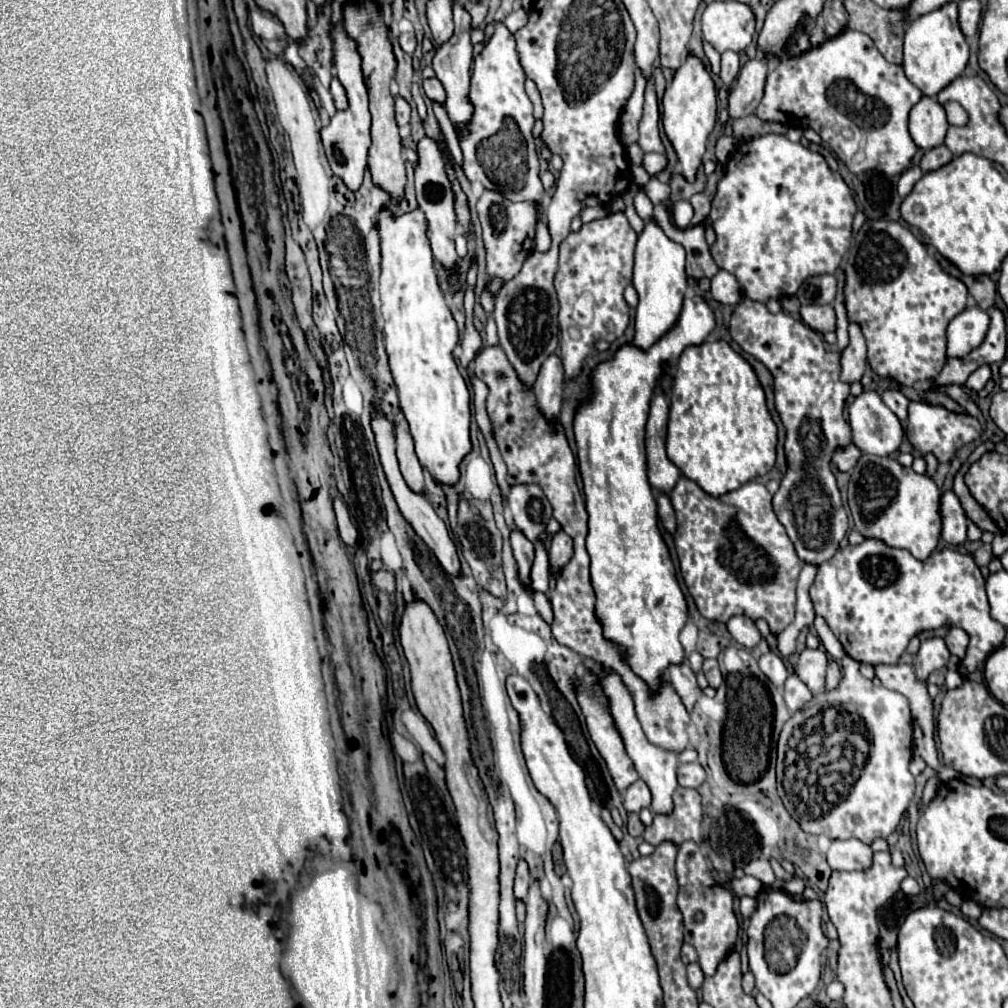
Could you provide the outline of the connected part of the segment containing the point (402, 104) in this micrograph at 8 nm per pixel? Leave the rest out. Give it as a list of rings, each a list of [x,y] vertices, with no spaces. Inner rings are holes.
[[[397,96],[395,98],[395,106],[397,106],[397,122],[399,124],[407,124],[409,122],[409,104],[407,104],[407,100],[403,100],[401,96]]]

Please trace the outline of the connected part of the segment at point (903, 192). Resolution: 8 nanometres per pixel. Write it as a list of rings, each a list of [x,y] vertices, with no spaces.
[[[911,166],[909,170],[905,170],[905,172],[901,174],[901,178],[899,178],[899,196],[905,198],[905,196],[913,190],[915,182],[917,182],[921,176],[923,176],[923,172],[921,172],[919,166]]]

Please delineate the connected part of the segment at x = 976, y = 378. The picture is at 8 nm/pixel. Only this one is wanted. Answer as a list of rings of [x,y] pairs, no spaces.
[[[983,364],[983,366],[979,366],[979,368],[977,368],[969,378],[967,378],[965,386],[971,388],[971,390],[975,390],[975,392],[979,392],[979,390],[987,384],[989,378],[991,378],[991,370],[989,370],[987,364]]]

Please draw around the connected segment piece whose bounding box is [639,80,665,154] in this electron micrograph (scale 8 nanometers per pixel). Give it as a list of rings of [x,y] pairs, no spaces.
[[[649,80],[645,92],[645,110],[639,124],[639,146],[643,148],[643,152],[659,152],[659,154],[665,152],[659,138],[657,124],[659,124],[659,108],[657,108],[653,80]]]

